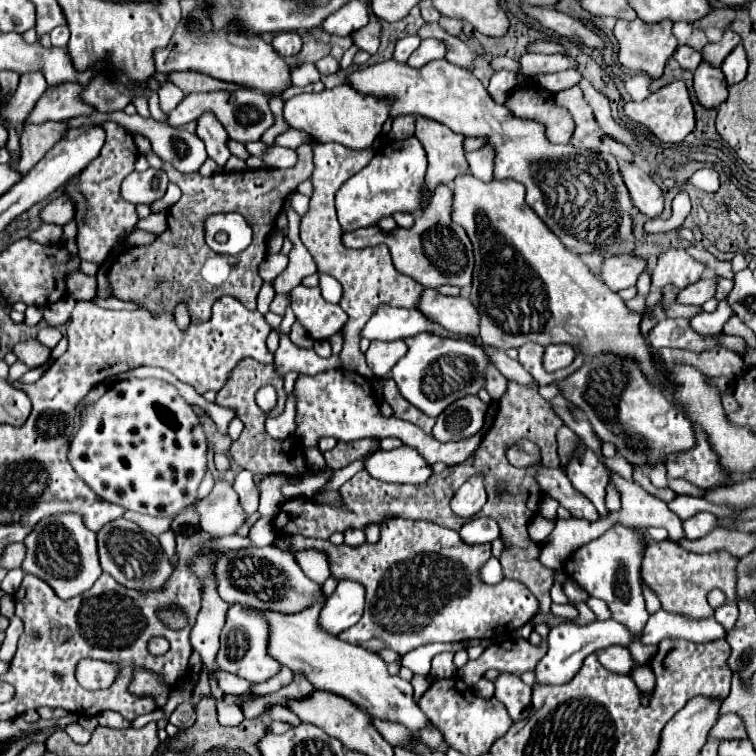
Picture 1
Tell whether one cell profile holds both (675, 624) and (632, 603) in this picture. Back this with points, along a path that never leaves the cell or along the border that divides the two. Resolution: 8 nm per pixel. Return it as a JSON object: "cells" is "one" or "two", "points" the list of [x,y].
{"cells":"two","points":[[651,615],[649,617],[648,623],[646,624],[646,627],[644,628],[643,636],[641,637],[641,642],[644,645],[657,645]]}

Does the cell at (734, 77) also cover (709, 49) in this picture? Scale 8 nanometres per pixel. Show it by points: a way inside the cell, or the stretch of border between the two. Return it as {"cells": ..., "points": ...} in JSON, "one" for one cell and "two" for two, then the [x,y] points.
{"cells":"two","points":[[720,67],[724,63],[724,60],[732,53],[732,50],[735,50],[736,46],[741,45]]}

